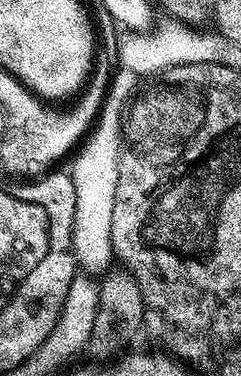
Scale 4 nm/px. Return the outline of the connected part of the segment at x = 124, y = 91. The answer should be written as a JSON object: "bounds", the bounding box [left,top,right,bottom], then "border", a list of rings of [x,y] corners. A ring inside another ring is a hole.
{"bounds":[70,67,138,275],"border":[[[120,67],[112,73],[111,84],[104,96],[99,116],[94,122],[94,128],[87,134],[83,144],[79,146],[80,154],[73,159],[72,169],[70,168],[76,195],[72,250],[76,254],[79,266],[88,268],[85,270],[96,275],[103,274],[114,261],[110,219],[114,219],[114,195],[118,191],[122,118],[125,116],[130,98],[137,92],[136,81],[138,81],[138,74],[129,69]]]}

